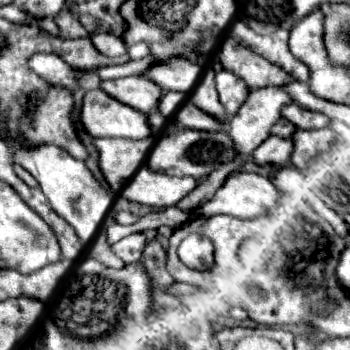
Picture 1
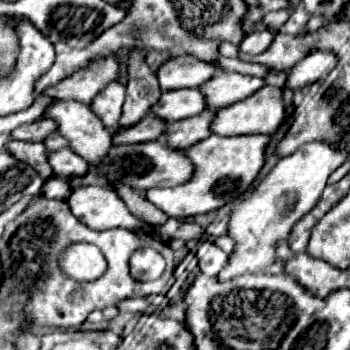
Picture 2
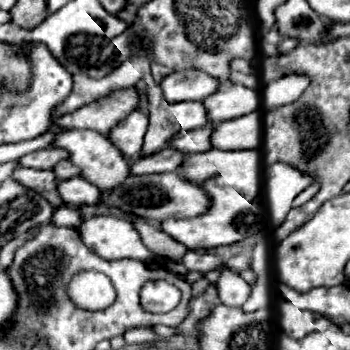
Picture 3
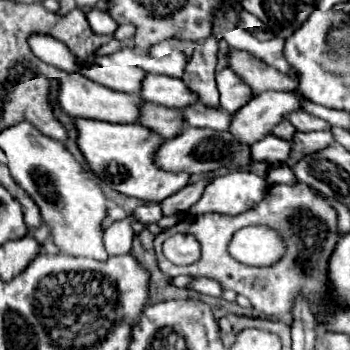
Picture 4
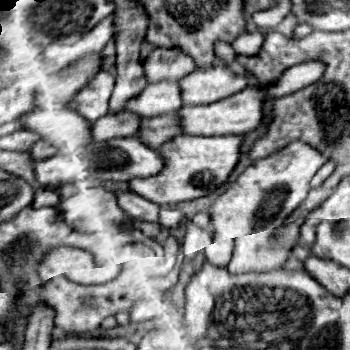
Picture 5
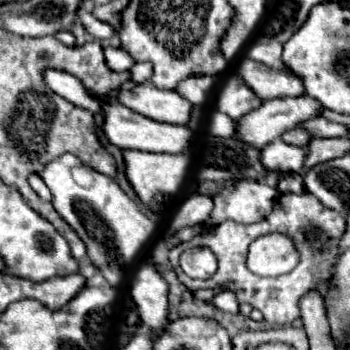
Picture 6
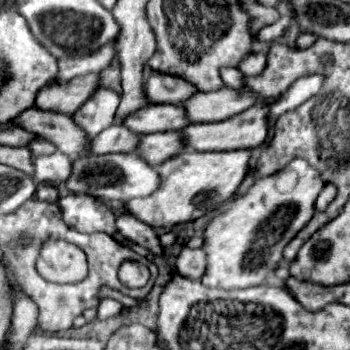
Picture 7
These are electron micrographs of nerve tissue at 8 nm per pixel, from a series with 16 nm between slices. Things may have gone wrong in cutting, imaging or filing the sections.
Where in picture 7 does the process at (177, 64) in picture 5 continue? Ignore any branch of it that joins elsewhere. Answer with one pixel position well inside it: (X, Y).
(163, 88)

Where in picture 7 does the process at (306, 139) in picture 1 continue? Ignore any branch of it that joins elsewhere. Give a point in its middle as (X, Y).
(21, 159)

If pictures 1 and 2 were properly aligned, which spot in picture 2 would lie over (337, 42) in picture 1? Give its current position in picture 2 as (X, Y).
(6, 53)

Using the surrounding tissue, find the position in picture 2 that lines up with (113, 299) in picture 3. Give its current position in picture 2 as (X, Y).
(103, 269)

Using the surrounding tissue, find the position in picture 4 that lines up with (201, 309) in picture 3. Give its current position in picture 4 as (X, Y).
(144, 260)

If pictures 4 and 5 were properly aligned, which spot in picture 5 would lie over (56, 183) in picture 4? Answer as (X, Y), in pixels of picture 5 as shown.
(262, 199)

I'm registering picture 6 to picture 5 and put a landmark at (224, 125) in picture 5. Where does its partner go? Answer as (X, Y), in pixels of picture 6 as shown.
(138, 140)

